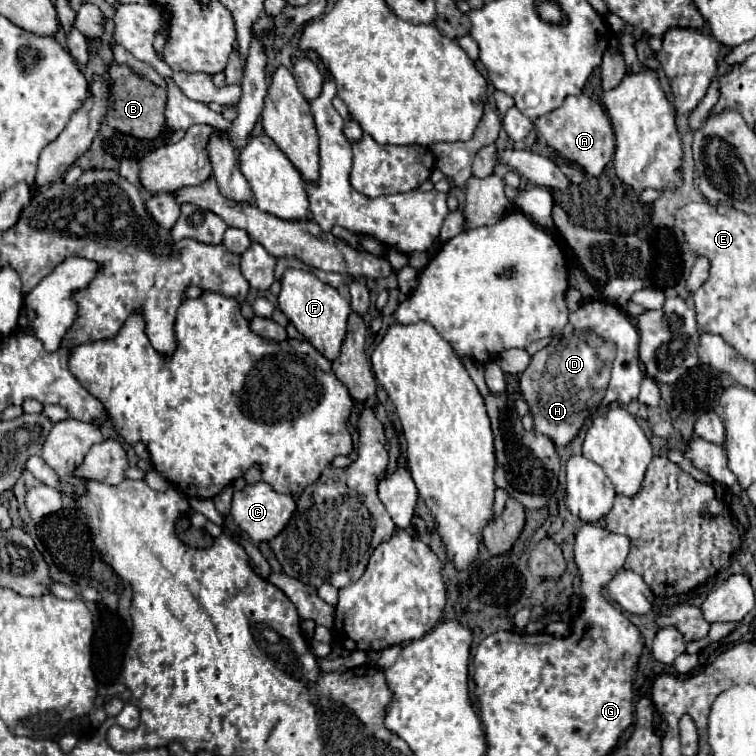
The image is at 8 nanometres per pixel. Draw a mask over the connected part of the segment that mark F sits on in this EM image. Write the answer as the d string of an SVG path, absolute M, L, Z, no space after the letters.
M287 269L281 279L281 293L279 293L279 309L287 315L287 319L295 325L295 329L317 349L321 355L325 355L329 361L333 361L339 355L347 317L351 313L349 301L339 295L339 291L321 279L317 279L313 273L303 269Z

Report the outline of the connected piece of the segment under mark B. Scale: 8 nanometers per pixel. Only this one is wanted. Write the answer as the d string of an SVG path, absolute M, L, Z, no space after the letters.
M111 65L109 75L113 81L113 95L111 95L111 109L107 113L107 125L137 139L157 139L165 129L167 91L163 87L153 85L147 79L137 77L125 65Z

